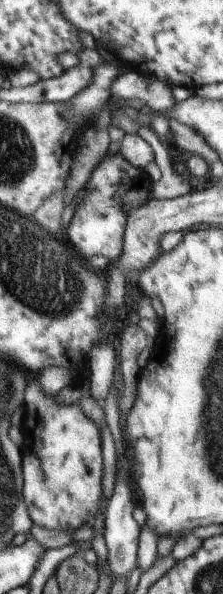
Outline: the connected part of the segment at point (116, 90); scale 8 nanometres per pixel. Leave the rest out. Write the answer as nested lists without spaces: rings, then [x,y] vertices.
[[[130,68],[111,79],[109,97],[110,100],[134,97],[162,116],[166,116],[176,103],[169,84],[162,83],[152,76],[147,78]]]

